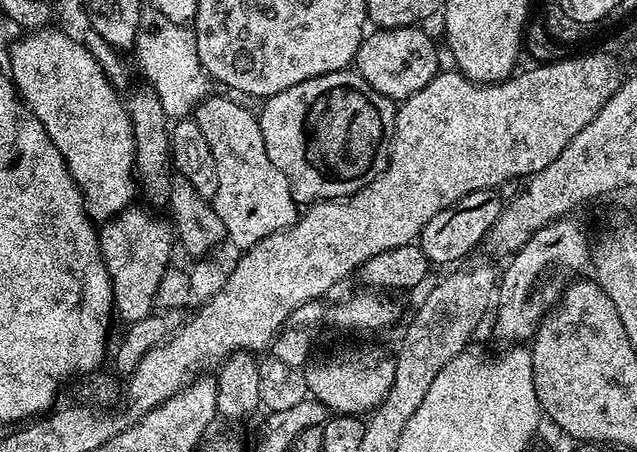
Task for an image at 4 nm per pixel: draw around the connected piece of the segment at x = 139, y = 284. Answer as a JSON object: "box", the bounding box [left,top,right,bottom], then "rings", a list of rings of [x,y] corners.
{"box":[99,206,174,325],"rings":[[[129,206],[123,212],[99,225],[100,249],[106,270],[112,279],[112,307],[115,315],[124,319],[125,325],[138,322],[154,311],[158,282],[173,263],[172,244],[174,232],[164,225],[147,207]]]}

